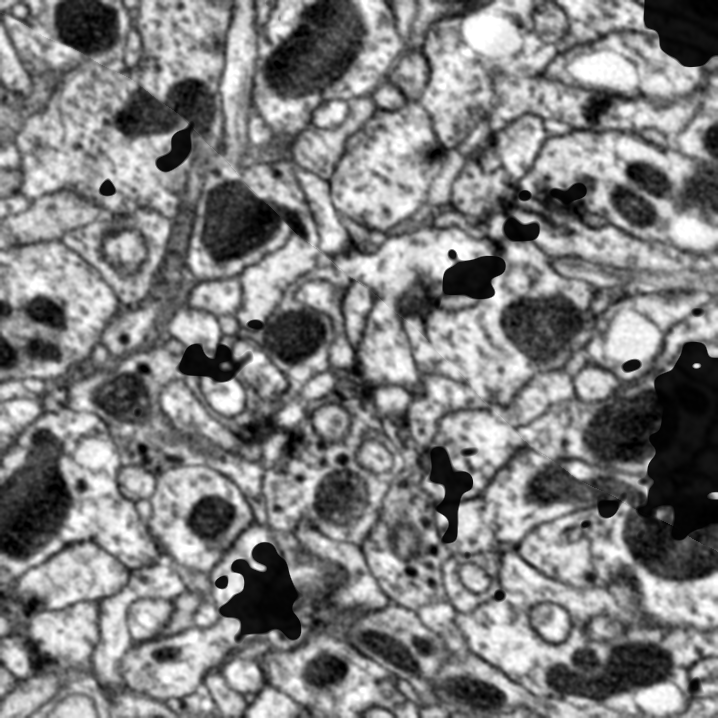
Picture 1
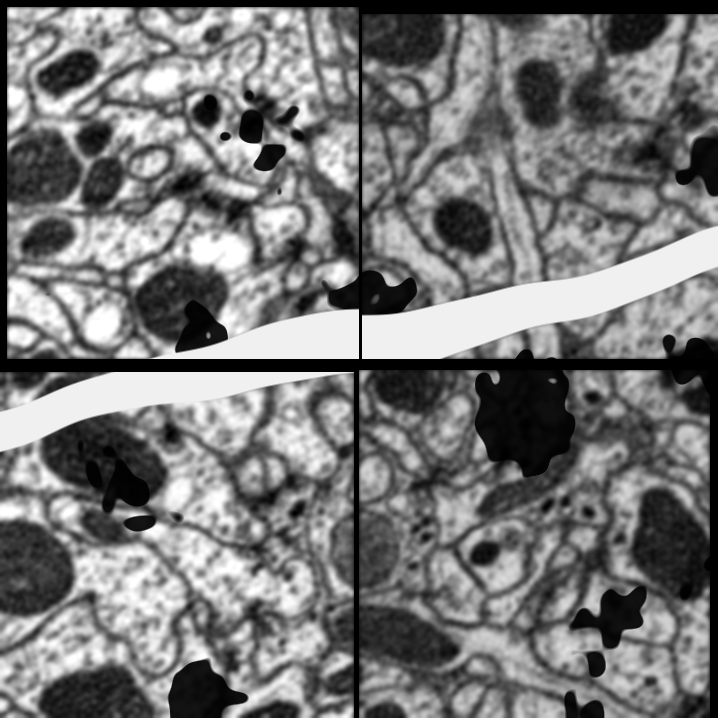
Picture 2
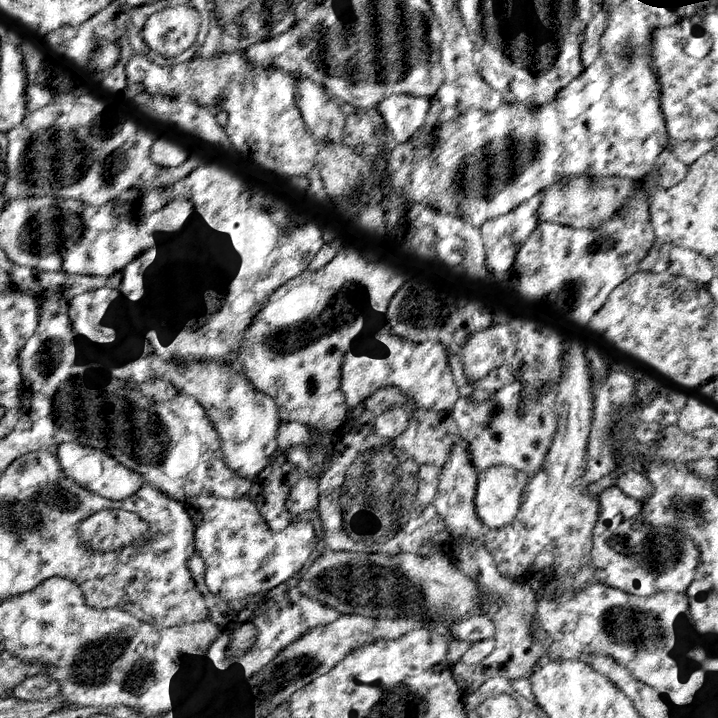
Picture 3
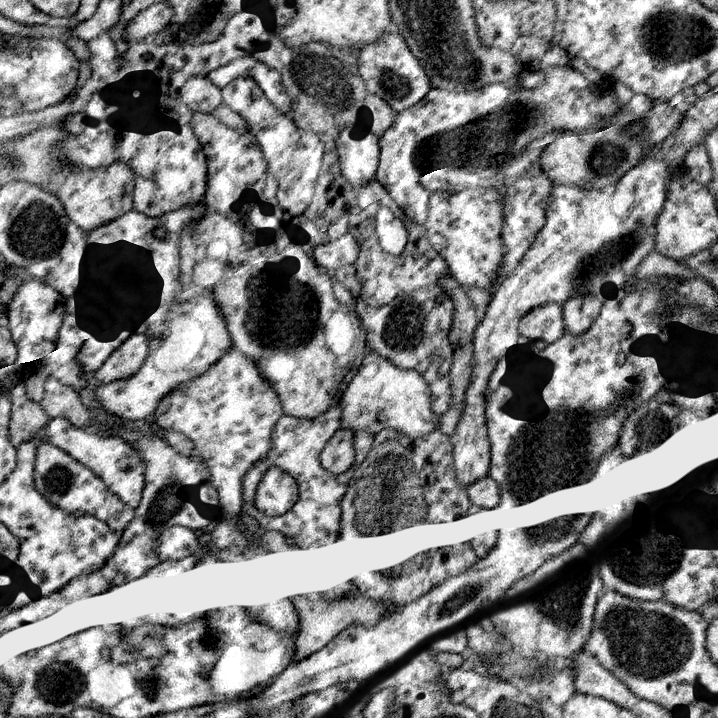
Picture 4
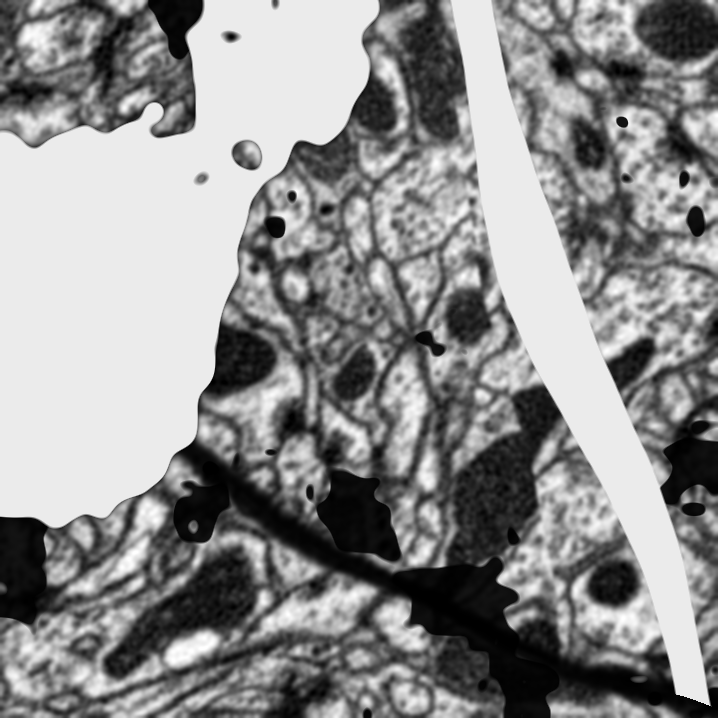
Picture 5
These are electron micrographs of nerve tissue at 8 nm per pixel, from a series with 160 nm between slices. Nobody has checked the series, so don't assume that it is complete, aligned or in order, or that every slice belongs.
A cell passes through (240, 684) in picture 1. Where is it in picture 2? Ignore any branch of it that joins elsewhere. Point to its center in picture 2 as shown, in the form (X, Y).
(463, 704)

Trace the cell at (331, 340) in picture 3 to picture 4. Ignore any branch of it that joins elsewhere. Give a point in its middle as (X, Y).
(283, 313)

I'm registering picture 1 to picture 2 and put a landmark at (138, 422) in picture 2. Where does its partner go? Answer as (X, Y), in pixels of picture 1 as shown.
(592, 399)

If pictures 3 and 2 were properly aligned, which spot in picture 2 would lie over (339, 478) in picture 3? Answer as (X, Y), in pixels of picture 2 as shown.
(333, 531)

